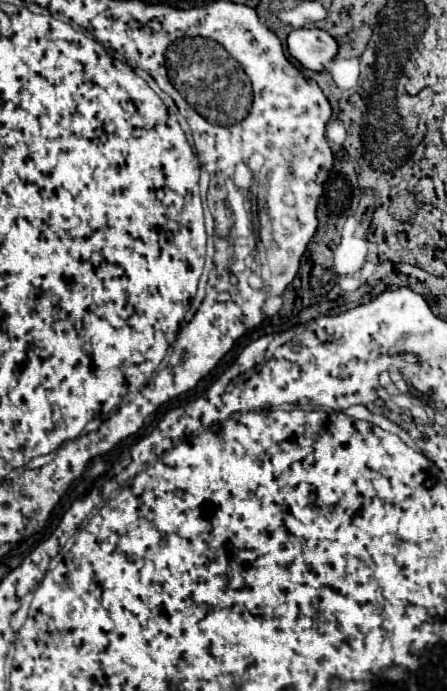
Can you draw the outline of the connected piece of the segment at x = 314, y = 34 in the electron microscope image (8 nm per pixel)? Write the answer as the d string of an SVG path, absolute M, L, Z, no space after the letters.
M300 28L290 32L288 50L304 68L324 72L338 54L338 42L324 30Z

